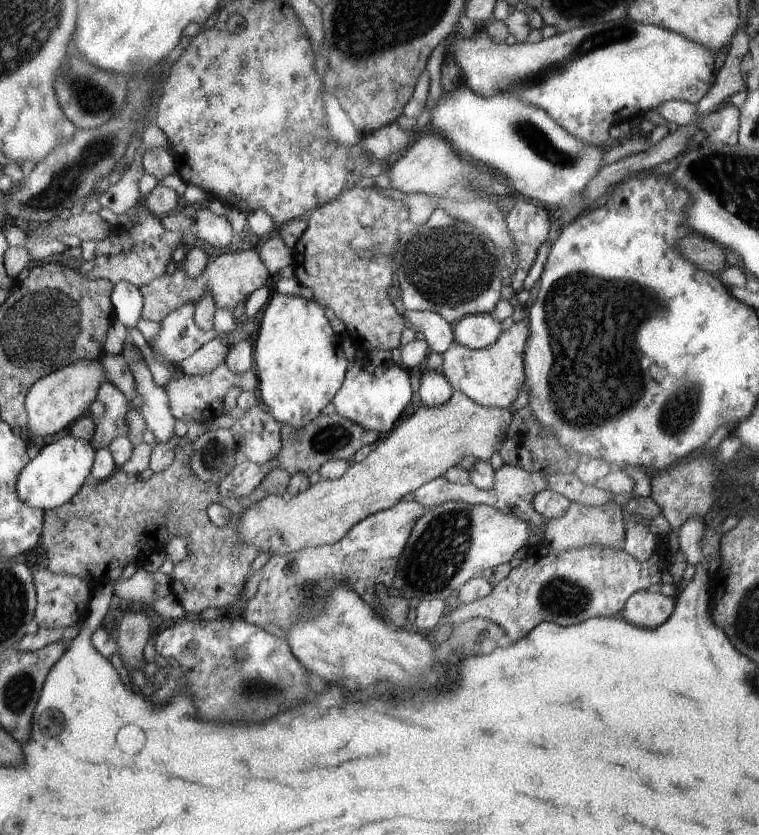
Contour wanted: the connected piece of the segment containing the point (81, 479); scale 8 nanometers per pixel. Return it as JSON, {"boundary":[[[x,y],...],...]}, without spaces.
{"boundary":[[[71,435],[60,440],[56,439],[42,447],[39,454],[22,469],[16,480],[18,498],[38,510],[62,506],[76,496],[81,491],[82,485],[90,480],[95,451],[90,442]]]}

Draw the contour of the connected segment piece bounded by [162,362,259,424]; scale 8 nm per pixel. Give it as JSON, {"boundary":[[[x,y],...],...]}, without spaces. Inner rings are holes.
{"boundary":[[[222,362],[218,368],[214,368],[212,372],[204,374],[204,376],[185,375],[182,380],[174,380],[173,376],[169,383],[165,383],[162,388],[168,394],[169,409],[175,420],[187,422],[198,421],[202,424],[209,424],[221,415],[224,408],[223,399],[229,388],[239,386],[244,391],[257,392],[259,386],[254,364],[248,372],[234,374],[234,372],[230,372],[230,368],[226,366],[225,362]]]}

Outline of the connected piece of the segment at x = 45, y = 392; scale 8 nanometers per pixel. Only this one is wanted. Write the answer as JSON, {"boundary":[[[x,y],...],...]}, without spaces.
{"boundary":[[[103,356],[96,360],[78,360],[37,380],[28,391],[25,400],[28,414],[26,427],[28,439],[44,439],[45,436],[54,436],[61,430],[69,428],[81,417],[87,415],[88,408],[96,401],[100,385],[106,382],[101,362]]]}

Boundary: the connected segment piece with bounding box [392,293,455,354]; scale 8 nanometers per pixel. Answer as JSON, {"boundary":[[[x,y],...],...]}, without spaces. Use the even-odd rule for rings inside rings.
{"boundary":[[[400,293],[396,295],[392,303],[398,312],[403,312],[410,327],[416,331],[422,331],[431,352],[442,354],[455,343],[453,325],[437,312],[404,310]]]}

